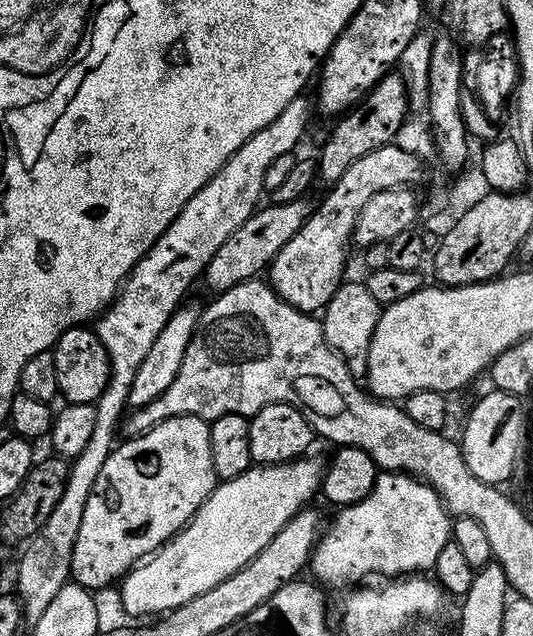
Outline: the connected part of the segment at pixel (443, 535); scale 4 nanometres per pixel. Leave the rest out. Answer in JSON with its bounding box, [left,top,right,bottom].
[310,475,453,585]

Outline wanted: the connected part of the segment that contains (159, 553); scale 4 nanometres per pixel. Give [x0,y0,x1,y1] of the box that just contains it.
[119,454,326,616]

